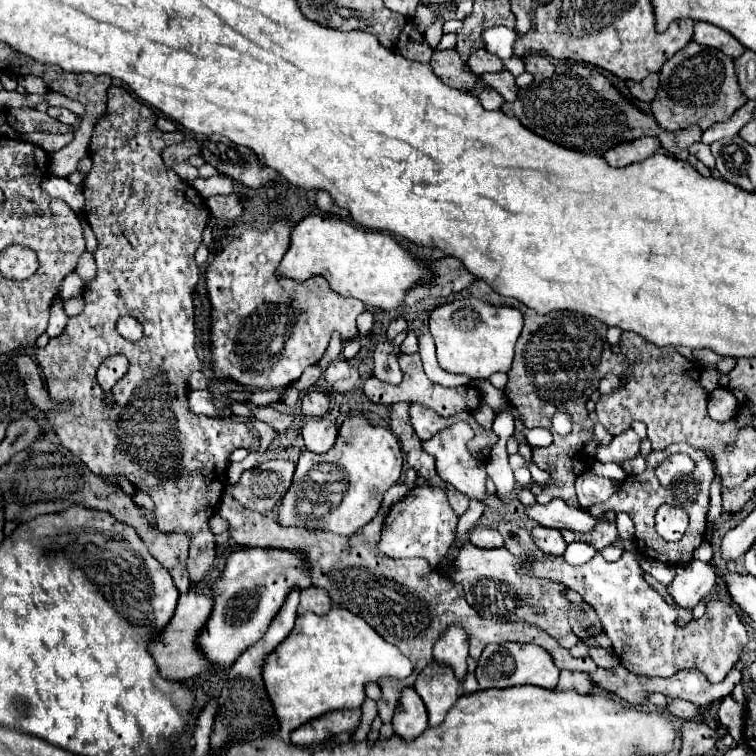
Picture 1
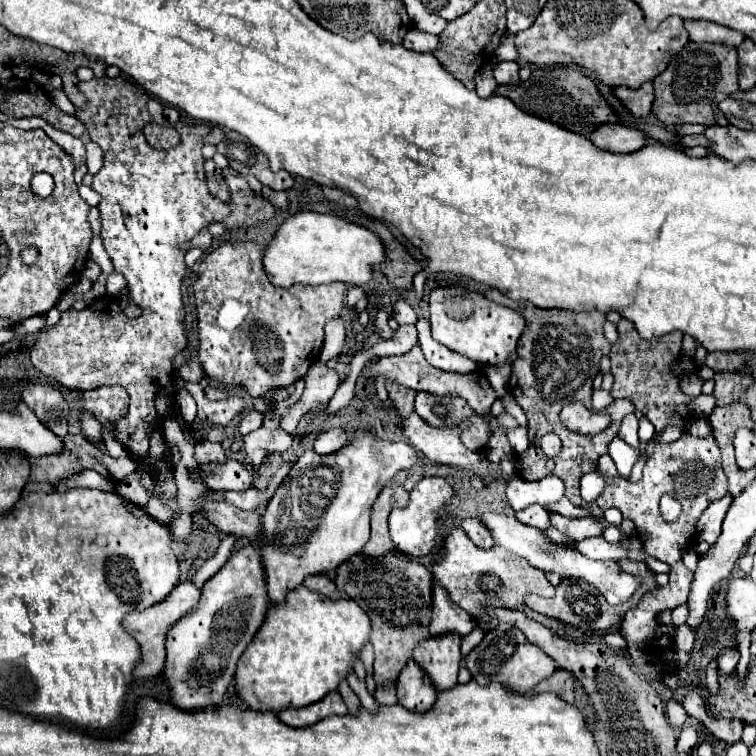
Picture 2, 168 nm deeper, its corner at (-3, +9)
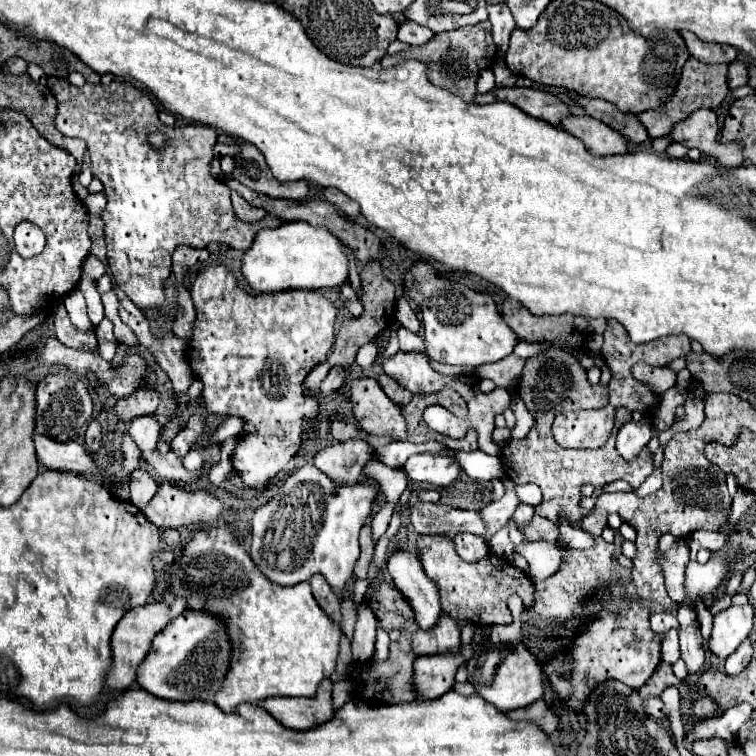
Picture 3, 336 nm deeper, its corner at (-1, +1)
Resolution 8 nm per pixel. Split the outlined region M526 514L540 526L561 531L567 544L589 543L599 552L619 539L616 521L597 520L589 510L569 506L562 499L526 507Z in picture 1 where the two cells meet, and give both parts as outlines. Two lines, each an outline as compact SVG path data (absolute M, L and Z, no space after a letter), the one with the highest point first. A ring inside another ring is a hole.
M562 499L526 507L526 514L540 526L558 529L561 532L568 529L578 533L588 533L598 522L589 510L569 506Z
M601 518L598 519L596 527L592 531L588 531L588 533L578 533L565 529L562 534L567 544L574 542L589 543L599 552L619 539L619 531L617 530L616 521L608 521L605 518Z

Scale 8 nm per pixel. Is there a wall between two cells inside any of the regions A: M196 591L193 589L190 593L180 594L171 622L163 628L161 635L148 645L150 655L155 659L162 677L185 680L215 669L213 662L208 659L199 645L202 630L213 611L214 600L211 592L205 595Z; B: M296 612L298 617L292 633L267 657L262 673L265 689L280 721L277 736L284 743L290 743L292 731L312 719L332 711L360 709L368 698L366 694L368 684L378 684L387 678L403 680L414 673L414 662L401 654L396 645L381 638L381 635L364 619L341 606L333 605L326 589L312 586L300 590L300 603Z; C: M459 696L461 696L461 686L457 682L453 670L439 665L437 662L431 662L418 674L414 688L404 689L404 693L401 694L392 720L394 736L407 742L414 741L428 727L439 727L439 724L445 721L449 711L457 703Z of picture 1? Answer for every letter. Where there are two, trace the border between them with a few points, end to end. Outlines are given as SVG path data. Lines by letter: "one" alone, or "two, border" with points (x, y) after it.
A: one
B: two, border (333, 605), (324, 614), (308, 611), (298, 616)
C: two, border (414, 687), (414, 691), (426, 709), (428, 726)

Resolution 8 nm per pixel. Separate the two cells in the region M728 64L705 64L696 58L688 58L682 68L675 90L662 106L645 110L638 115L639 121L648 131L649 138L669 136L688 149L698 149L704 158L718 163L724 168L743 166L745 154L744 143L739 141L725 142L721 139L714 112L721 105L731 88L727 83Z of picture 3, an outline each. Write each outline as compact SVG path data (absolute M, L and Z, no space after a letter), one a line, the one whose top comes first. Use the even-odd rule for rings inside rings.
M688 58L682 68L681 75L679 75L675 90L671 91L671 95L662 106L645 110L645 112L638 115L640 123L648 131L649 138L669 136L677 122L685 121L685 118L688 118L696 110L708 109L715 111L727 98L728 92L731 91L727 83L728 66L724 63L705 64L699 62L696 58Z
M696 110L685 121L677 122L669 139L684 144L688 149L698 149L704 158L724 168L736 168L746 162L744 143L725 142L721 139L717 116L713 110Z

